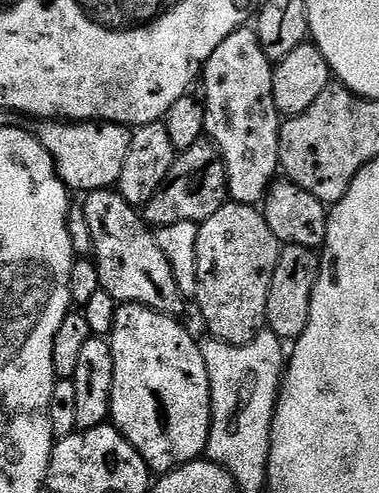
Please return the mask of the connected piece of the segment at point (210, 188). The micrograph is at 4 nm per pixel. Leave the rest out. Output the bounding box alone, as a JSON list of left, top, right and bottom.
[143,139,228,227]

